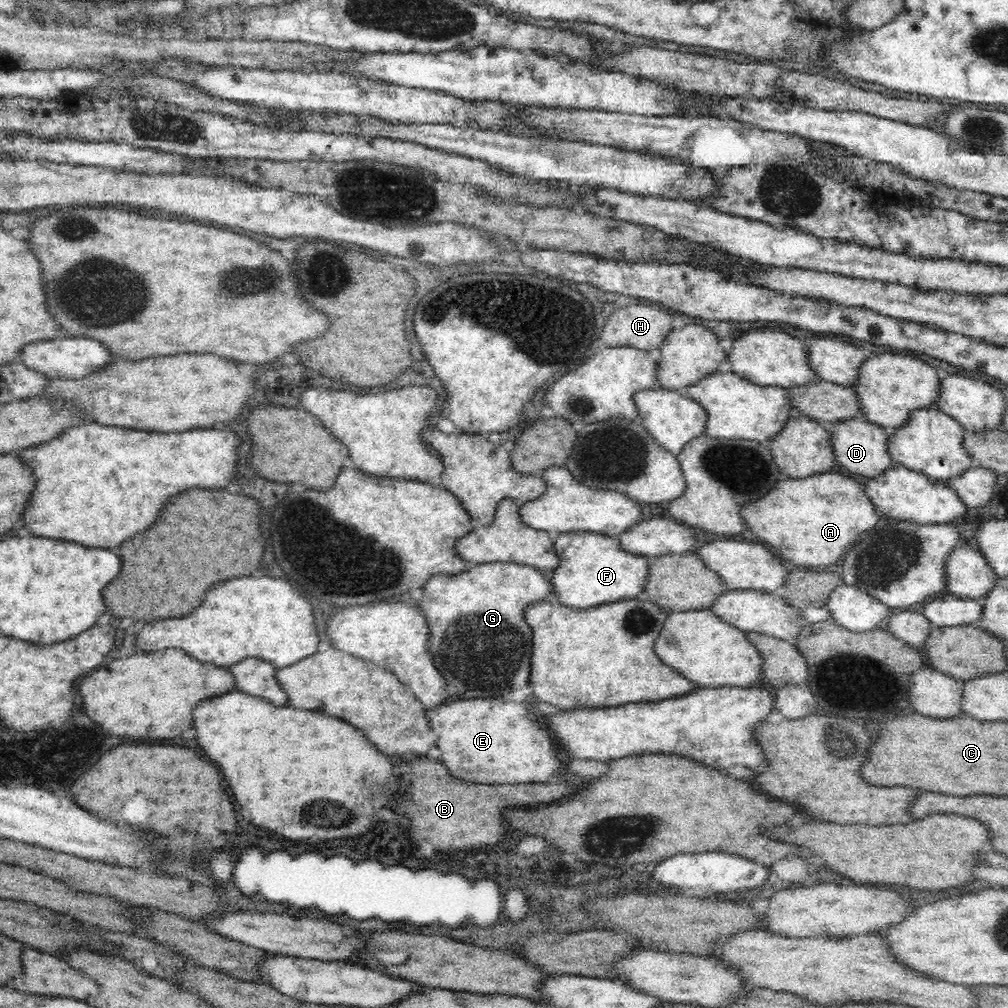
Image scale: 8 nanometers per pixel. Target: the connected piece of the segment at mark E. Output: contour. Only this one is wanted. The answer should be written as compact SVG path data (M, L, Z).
M458 700L430 712L432 730L438 734L442 764L452 776L476 784L546 782L558 768L554 744L544 726L532 718L524 704L494 700Z

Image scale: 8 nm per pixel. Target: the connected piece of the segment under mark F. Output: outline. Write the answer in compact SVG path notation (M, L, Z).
M572 530L553 534L553 545L559 562L558 566L554 568L554 575L550 583L552 594L558 596L558 602L562 605L578 609L600 606L600 604L616 602L616 600L624 600L624 598L636 598L645 588L649 558L626 552L620 547L619 537Z

